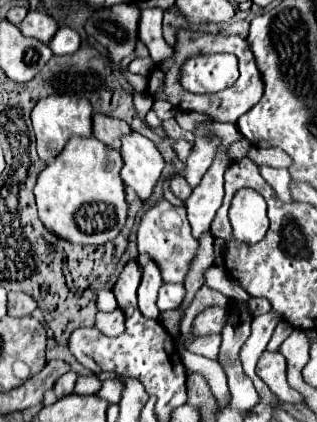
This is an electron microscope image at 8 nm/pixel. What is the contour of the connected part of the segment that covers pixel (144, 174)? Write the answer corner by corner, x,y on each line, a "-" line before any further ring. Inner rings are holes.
137,132
123,136
121,142
121,156
125,162
121,178
127,186
131,186
137,192
137,196
143,202
147,202
161,176
165,160
157,146

